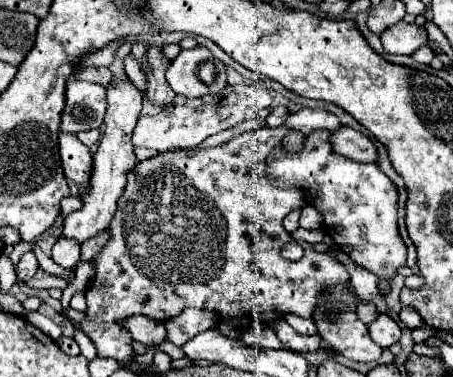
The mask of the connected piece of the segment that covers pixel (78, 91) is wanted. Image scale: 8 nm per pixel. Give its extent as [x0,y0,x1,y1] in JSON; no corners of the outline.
[61,79,107,133]

